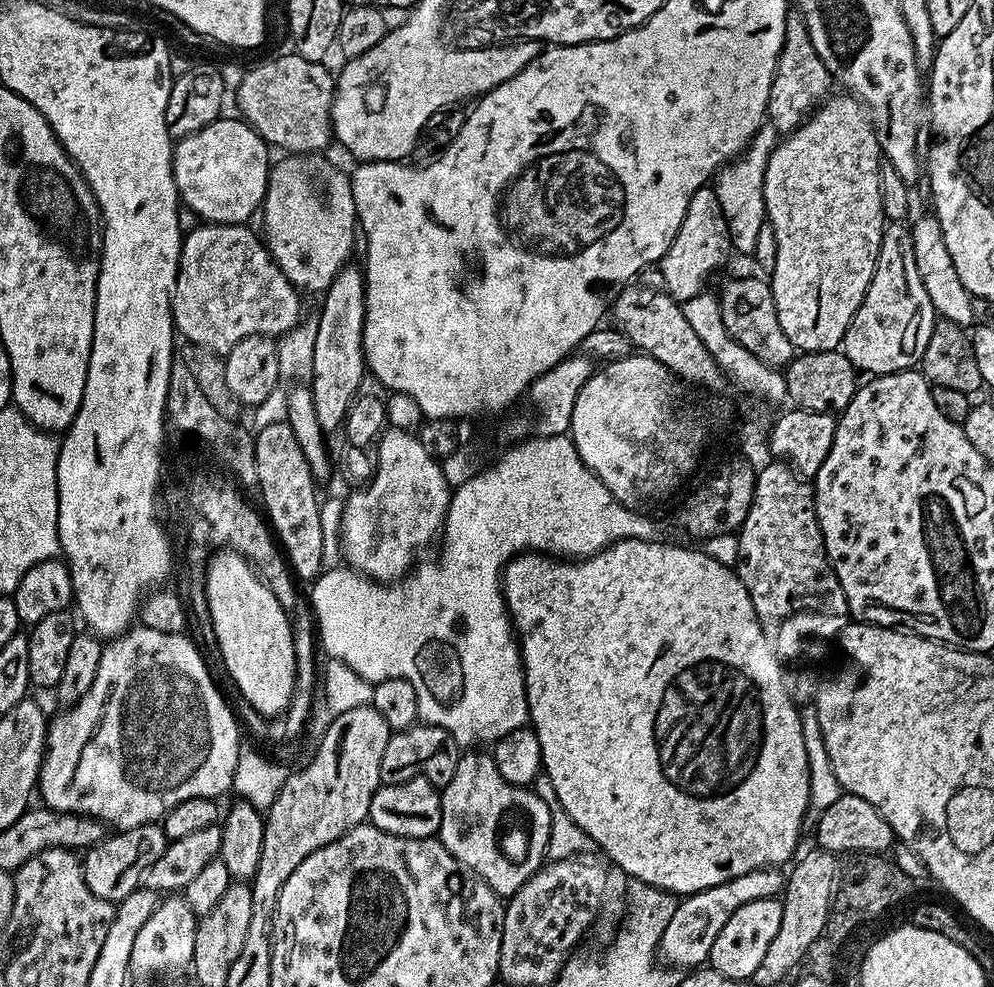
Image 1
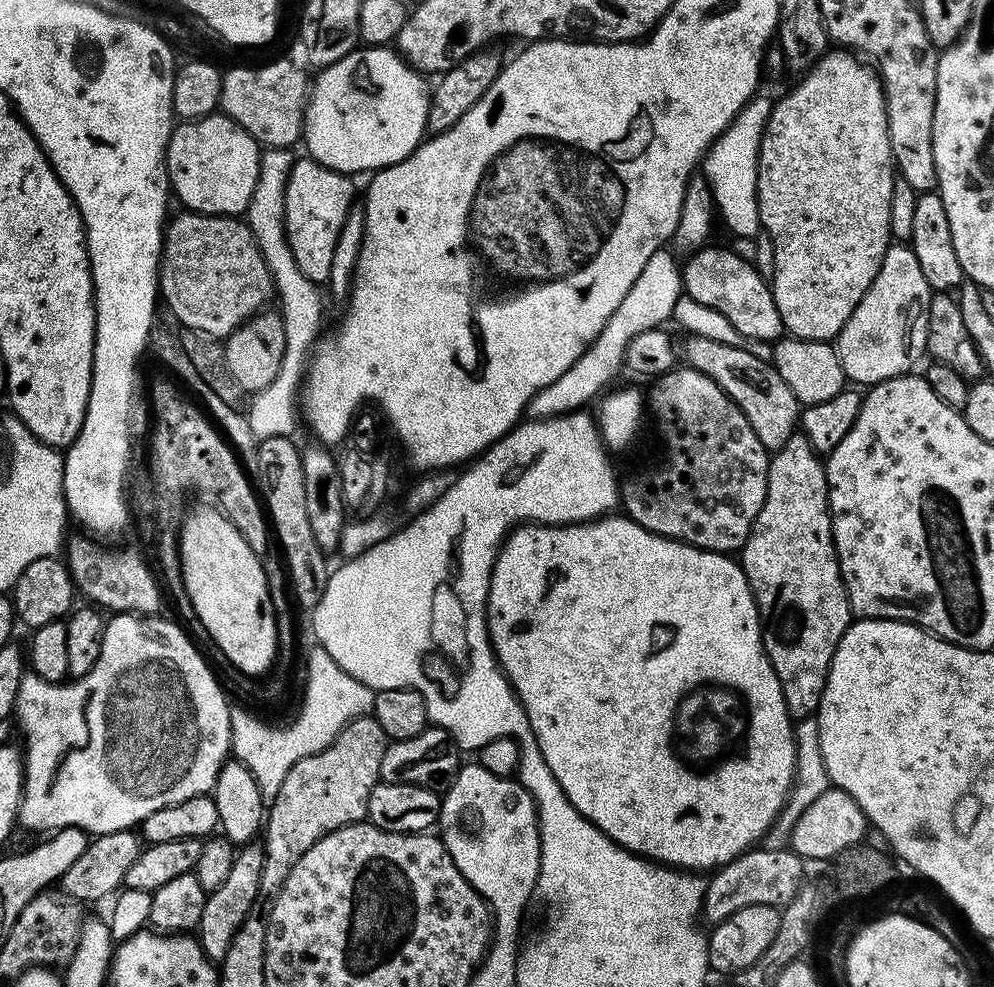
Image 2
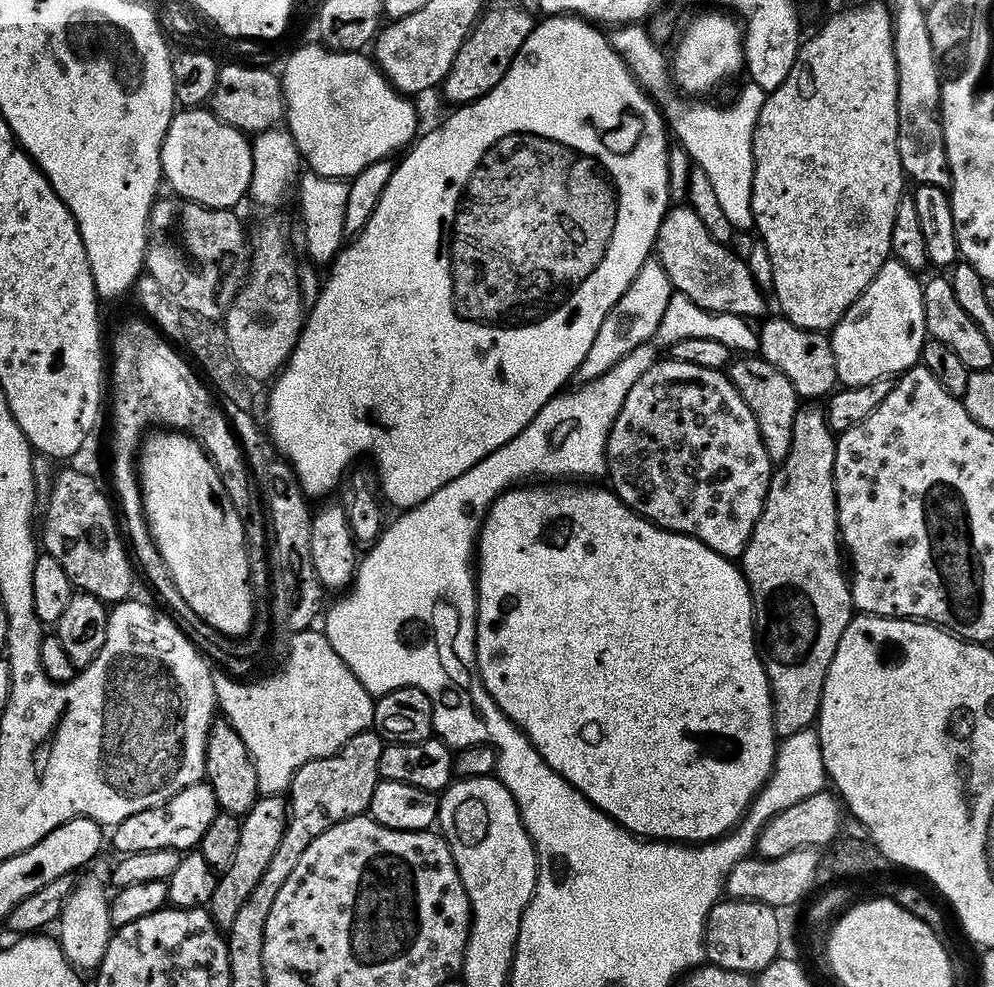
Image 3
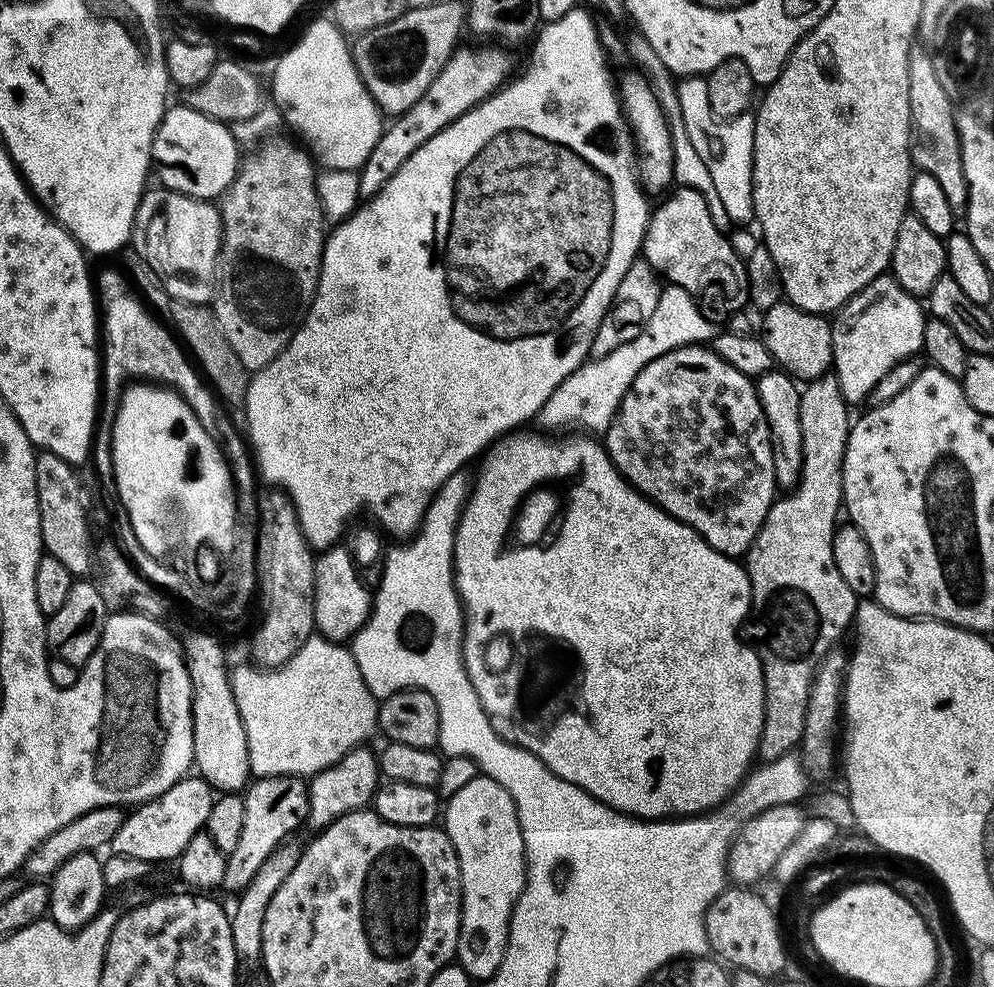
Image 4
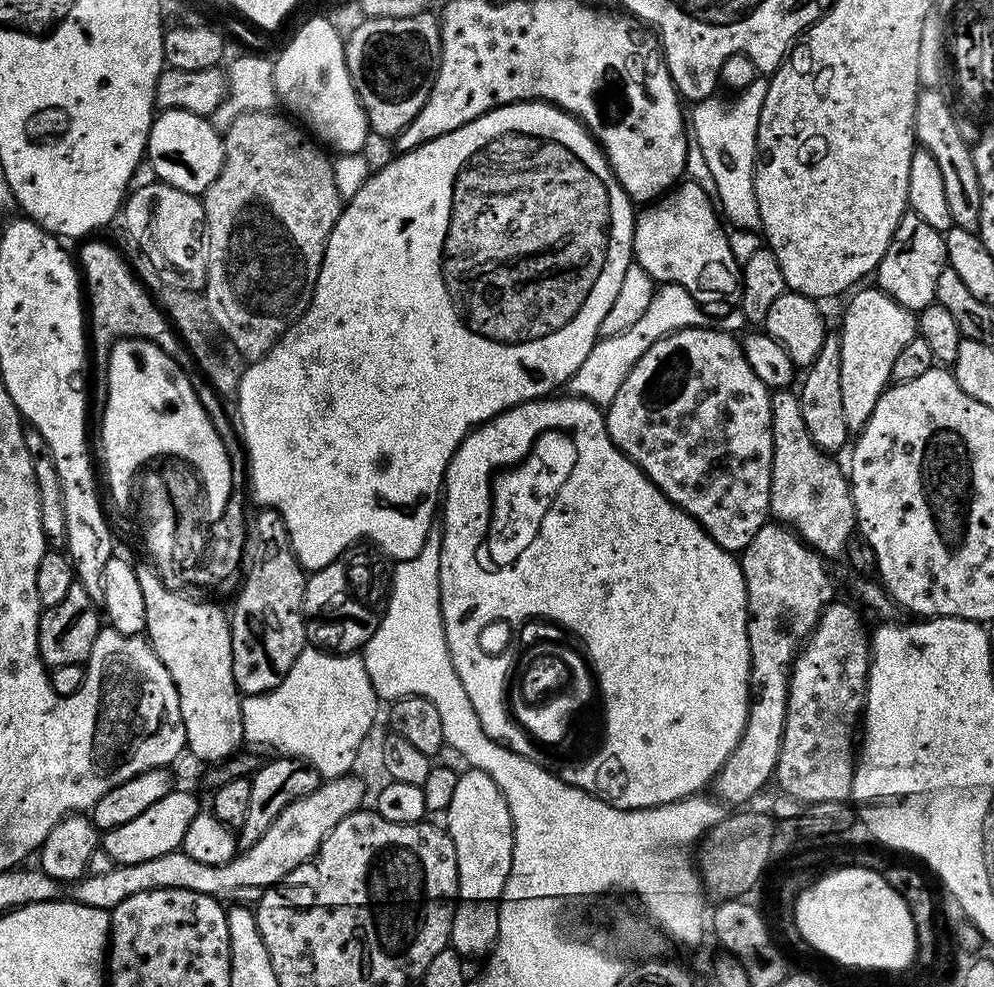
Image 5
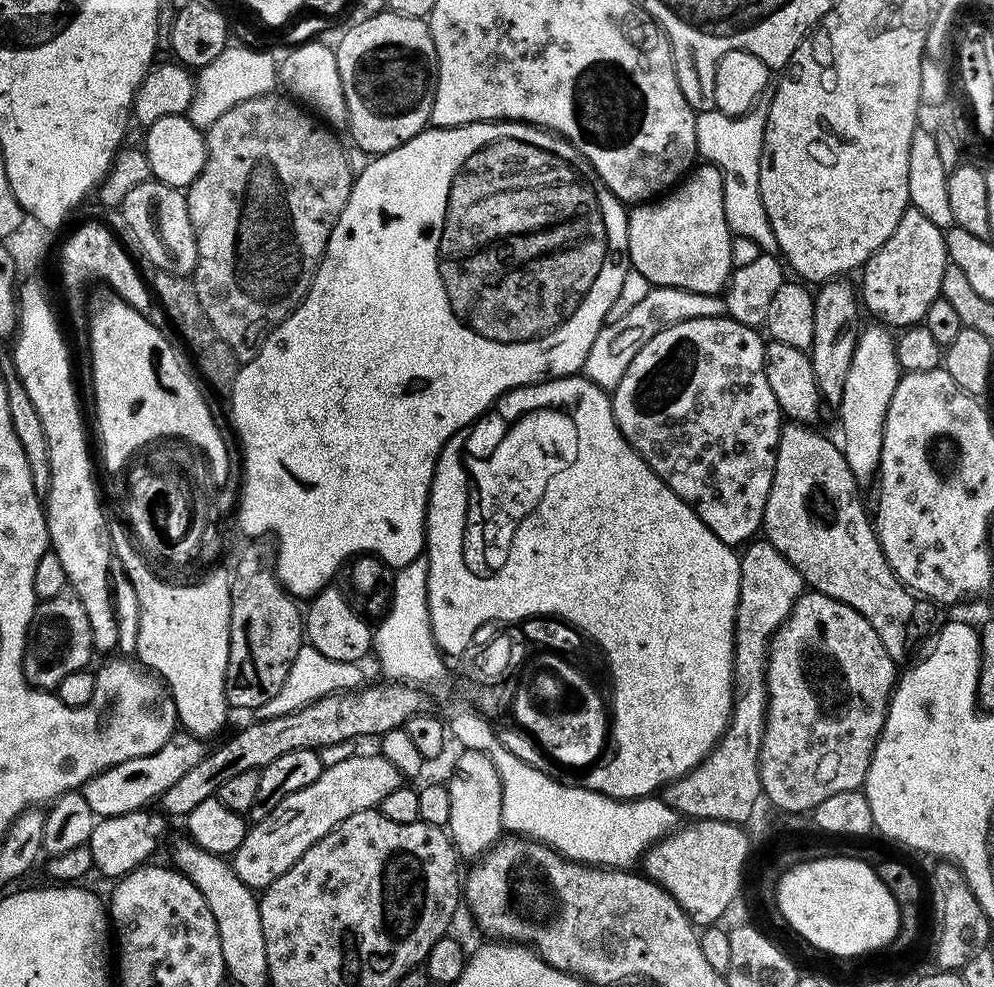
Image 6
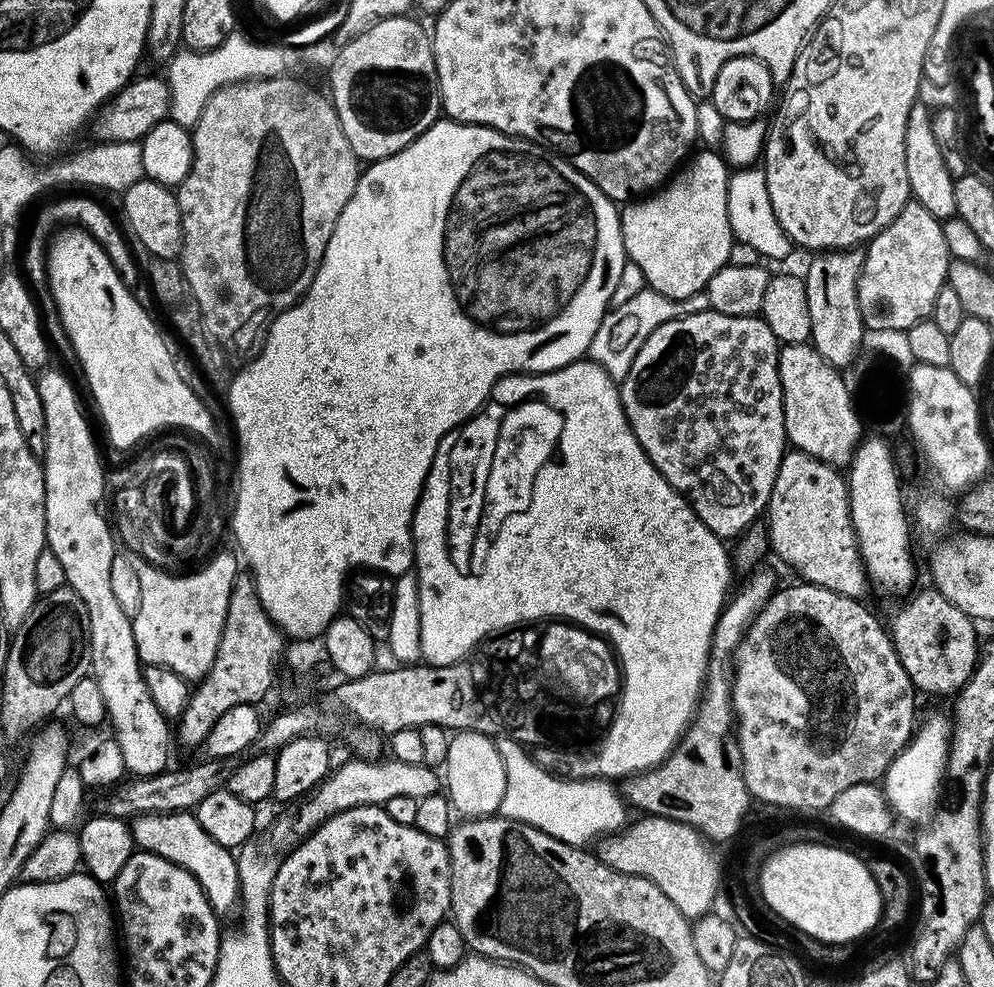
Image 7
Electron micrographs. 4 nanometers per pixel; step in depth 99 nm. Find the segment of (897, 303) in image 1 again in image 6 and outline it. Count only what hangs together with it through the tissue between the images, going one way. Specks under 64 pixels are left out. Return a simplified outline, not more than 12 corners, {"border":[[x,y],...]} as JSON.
{"border":[[867,325],[838,405],[842,451],[867,486],[901,375],[893,333]]}

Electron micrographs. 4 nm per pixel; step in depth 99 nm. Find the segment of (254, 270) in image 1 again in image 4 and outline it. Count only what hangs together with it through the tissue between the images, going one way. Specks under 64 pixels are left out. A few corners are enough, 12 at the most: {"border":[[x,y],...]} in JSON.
{"border":[[145,191],[131,247],[173,300],[218,287],[219,207]]}

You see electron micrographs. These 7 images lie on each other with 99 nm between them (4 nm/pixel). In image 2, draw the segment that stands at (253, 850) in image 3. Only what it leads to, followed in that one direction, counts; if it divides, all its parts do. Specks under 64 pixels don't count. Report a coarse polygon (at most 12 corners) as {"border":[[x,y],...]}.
{"border":[[245,844],[230,875],[208,893],[198,925],[202,950],[226,958],[261,899],[264,845]]}

